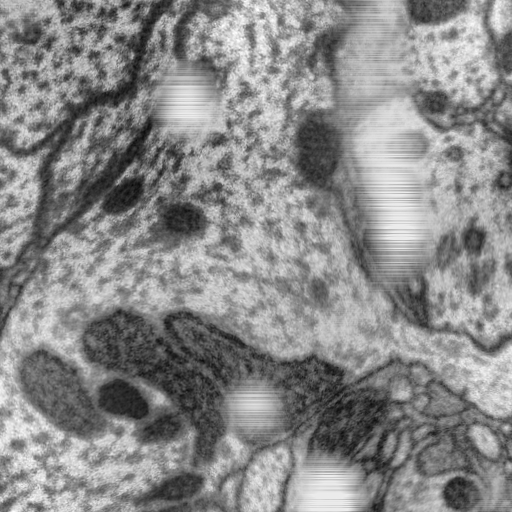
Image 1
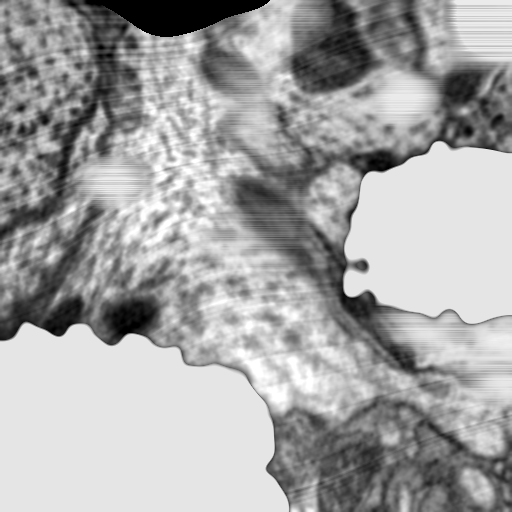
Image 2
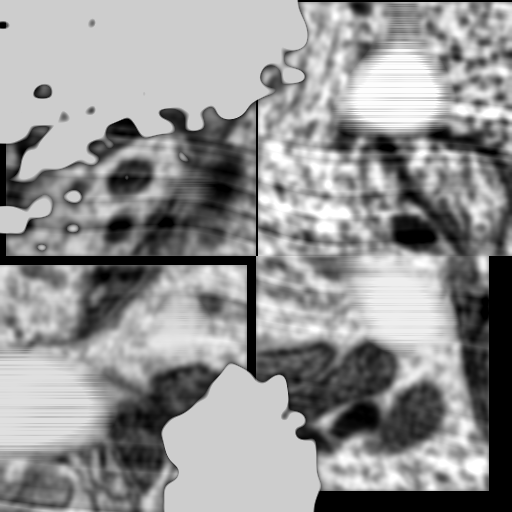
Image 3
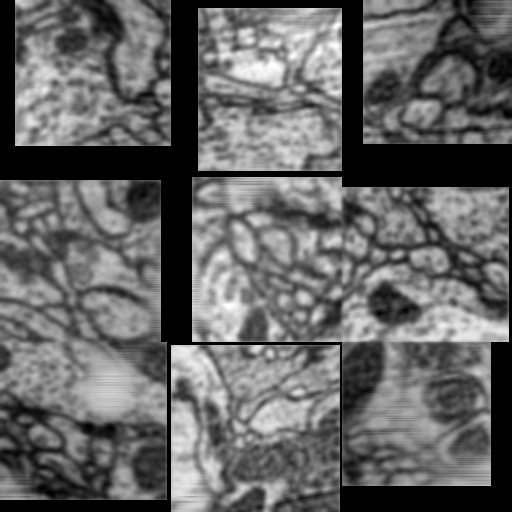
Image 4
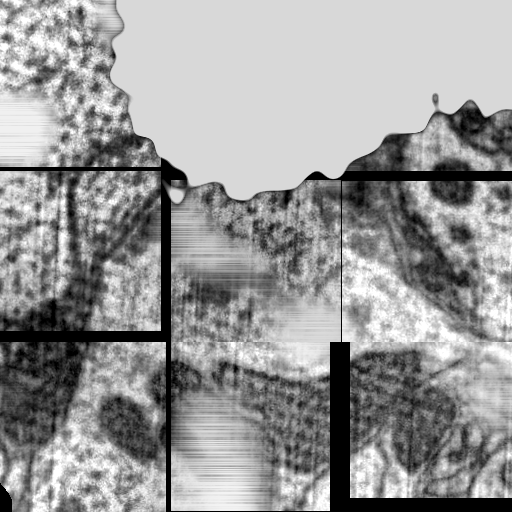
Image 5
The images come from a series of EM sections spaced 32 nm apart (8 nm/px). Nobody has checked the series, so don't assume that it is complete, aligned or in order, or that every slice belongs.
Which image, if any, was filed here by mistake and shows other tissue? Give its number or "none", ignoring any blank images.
4

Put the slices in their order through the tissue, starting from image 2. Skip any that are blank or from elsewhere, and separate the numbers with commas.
2, 1, 3, 5

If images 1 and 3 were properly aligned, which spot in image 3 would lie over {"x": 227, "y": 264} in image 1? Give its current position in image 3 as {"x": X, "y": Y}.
{"x": 282, "y": 286}

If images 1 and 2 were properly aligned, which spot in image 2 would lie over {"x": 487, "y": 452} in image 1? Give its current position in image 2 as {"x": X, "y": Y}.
{"x": 482, "y": 500}

